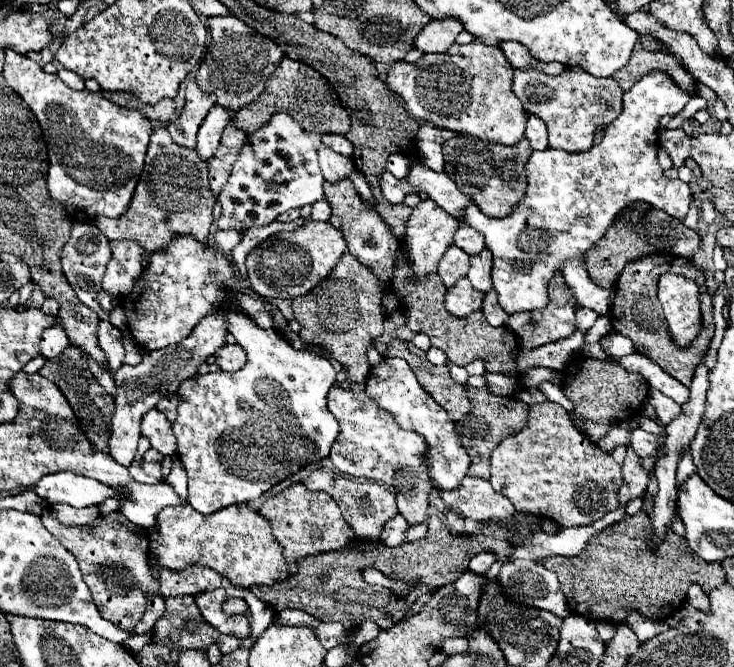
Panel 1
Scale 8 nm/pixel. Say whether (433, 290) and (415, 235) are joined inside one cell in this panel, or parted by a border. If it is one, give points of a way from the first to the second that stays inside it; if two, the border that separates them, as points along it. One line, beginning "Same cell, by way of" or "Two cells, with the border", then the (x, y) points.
Two cells, with the border (402, 245), (406, 250), (407, 264), (410, 266), (411, 272), (414, 272), (414, 275), (419, 280), (437, 274)

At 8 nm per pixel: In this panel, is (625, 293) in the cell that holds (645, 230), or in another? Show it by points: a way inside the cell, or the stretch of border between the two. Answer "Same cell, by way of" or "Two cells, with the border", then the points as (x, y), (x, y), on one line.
Two cells, with the border (613, 290), (616, 288), (616, 283), (624, 267), (628, 263), (639, 261), (639, 258), (655, 254), (668, 254), (690, 261)

